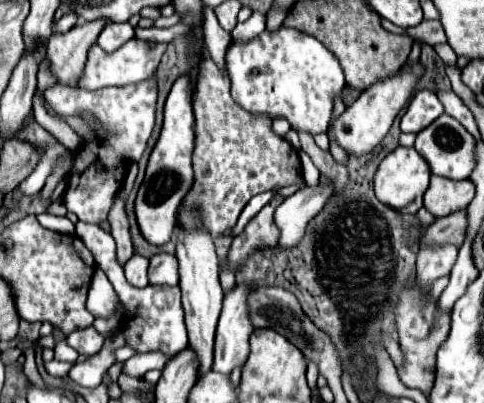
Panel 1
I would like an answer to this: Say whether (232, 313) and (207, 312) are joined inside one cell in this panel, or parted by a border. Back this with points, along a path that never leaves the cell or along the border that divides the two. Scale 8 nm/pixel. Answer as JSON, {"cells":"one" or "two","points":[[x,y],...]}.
{"cells":"two","points":[[212,370],[214,361],[215,335],[218,320],[222,311],[224,294]]}

